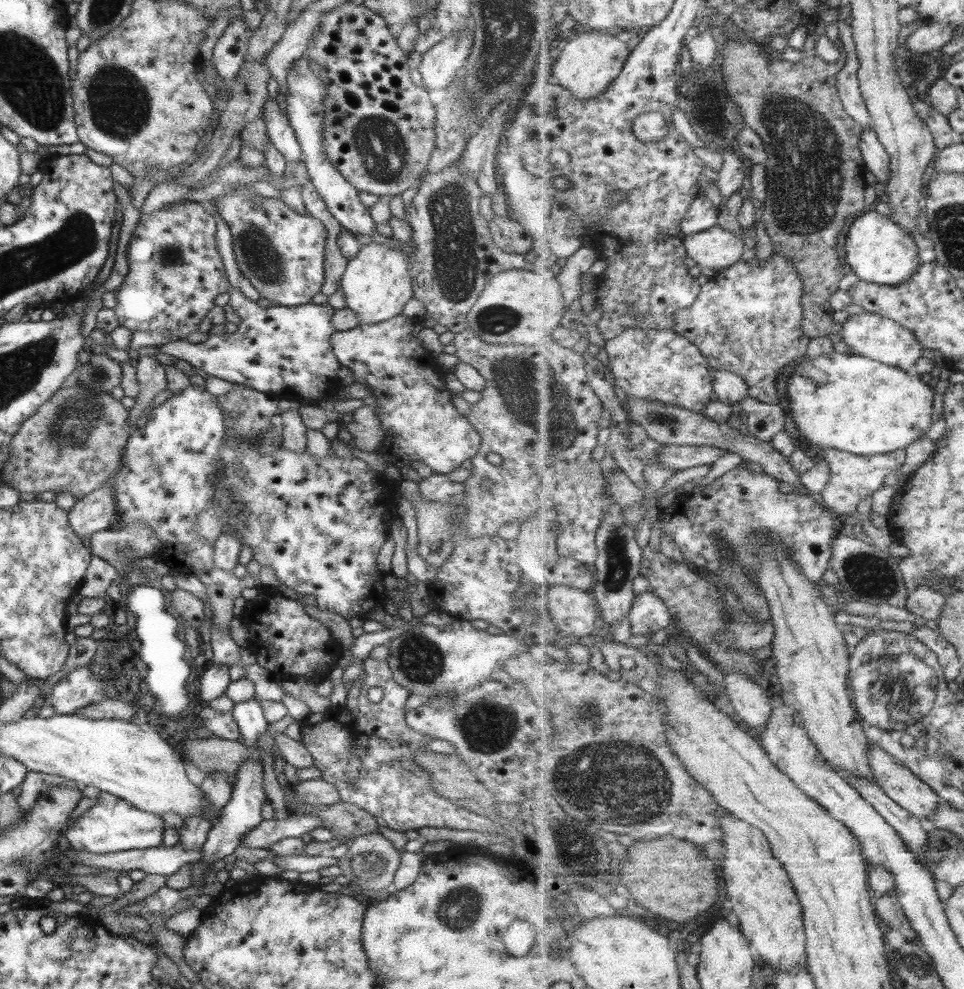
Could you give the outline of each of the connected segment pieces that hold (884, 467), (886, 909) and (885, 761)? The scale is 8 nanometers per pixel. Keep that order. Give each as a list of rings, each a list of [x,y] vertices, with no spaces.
[[[826,448],[824,453],[825,461],[831,467],[831,478],[818,497],[827,509],[847,515],[855,514],[861,499],[871,496],[875,490],[881,488],[885,478],[903,466],[907,460],[906,449],[871,456],[855,455],[836,448]]]
[[[891,890],[876,900],[878,915],[881,916],[886,927],[900,931],[911,942],[917,942],[919,936],[909,922],[895,890]]]
[[[872,743],[868,757],[869,764],[871,765],[874,776],[876,776],[878,785],[885,790],[885,793],[887,793],[891,799],[895,800],[895,802],[903,806],[906,810],[909,810],[909,812],[915,814],[915,816],[924,820],[932,818],[937,810],[945,804],[929,784],[921,780],[908,766],[905,766],[900,760],[897,760],[897,757],[885,752],[884,748]]]

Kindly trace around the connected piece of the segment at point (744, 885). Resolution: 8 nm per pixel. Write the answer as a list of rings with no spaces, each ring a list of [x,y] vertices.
[[[735,815],[721,817],[720,822],[725,830],[723,844],[727,850],[721,870],[723,870],[723,880],[725,880],[725,888],[727,888],[727,899],[733,902],[731,910],[740,921],[741,931],[748,936],[752,949],[760,953],[760,956],[775,972],[790,971],[791,969],[808,970],[803,907],[784,864],[773,854],[772,844],[768,841],[768,837],[760,828]]]

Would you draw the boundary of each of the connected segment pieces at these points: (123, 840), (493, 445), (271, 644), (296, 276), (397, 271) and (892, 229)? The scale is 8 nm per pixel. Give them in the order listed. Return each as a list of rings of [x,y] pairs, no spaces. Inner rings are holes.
[[[99,792],[98,797],[91,800],[90,808],[77,817],[74,823],[65,826],[63,833],[71,848],[105,854],[155,848],[162,844],[163,828],[161,816],[139,811],[115,796]]]
[[[468,329],[457,333],[452,338],[453,348],[455,348],[454,355],[458,358],[458,362],[464,362],[472,366],[483,378],[484,387],[480,392],[481,398],[477,403],[471,404],[471,411],[465,416],[469,424],[473,427],[475,432],[479,433],[481,442],[476,452],[476,455],[470,459],[473,468],[470,470],[471,475],[462,483],[464,484],[464,496],[466,496],[466,538],[477,538],[478,536],[491,536],[497,534],[497,530],[506,526],[507,522],[519,526],[520,523],[525,523],[528,519],[536,517],[554,517],[556,522],[560,524],[560,531],[558,532],[558,551],[561,556],[570,556],[585,564],[592,565],[597,562],[598,548],[596,543],[596,536],[598,528],[602,523],[606,508],[613,503],[617,503],[616,499],[606,486],[604,470],[600,464],[599,459],[593,456],[594,450],[597,449],[597,434],[599,434],[599,420],[603,414],[604,405],[602,400],[597,396],[593,390],[587,373],[587,355],[579,350],[573,349],[570,346],[560,345],[553,341],[549,345],[513,345],[513,344],[487,344],[479,337],[473,335],[473,332]],[[487,478],[493,482],[491,489],[483,489],[480,487],[480,482]]]
[[[259,585],[256,589],[256,597],[250,600],[241,614],[243,624],[253,636],[246,648],[256,656],[256,664],[267,672],[279,674],[279,678],[287,678],[289,674],[299,674],[304,678],[307,674],[313,678],[309,682],[315,686],[328,680],[341,654],[341,648],[333,644],[329,630],[321,621],[311,618],[303,605],[285,597],[281,591],[265,585]]]
[[[237,185],[229,194],[212,201],[213,209],[229,227],[236,267],[259,293],[275,305],[307,304],[324,281],[323,251],[326,229],[309,214],[297,214],[277,198],[263,198]]]
[[[372,242],[361,246],[357,255],[346,263],[340,278],[344,307],[352,310],[359,325],[369,325],[402,315],[401,308],[413,296],[409,261],[397,249]]]
[[[870,210],[851,222],[847,231],[847,263],[861,281],[900,285],[912,279],[919,267],[922,267],[919,246],[915,244],[913,236],[888,216]]]

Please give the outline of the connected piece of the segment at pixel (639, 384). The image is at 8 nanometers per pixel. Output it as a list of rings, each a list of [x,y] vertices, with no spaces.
[[[629,328],[621,335],[605,340],[608,366],[612,377],[627,395],[651,399],[668,405],[681,405],[701,413],[714,392],[712,366],[702,350],[674,330],[639,330]]]

